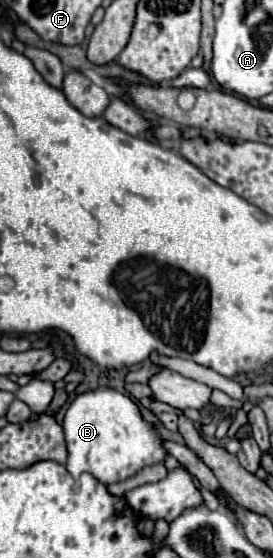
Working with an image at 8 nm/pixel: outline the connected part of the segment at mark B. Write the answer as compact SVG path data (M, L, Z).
M113 388L77 394L65 412L63 432L67 442L65 468L75 480L87 472L103 484L113 484L135 476L145 466L163 464L167 458L163 438L155 426L141 416L141 410L131 396Z

